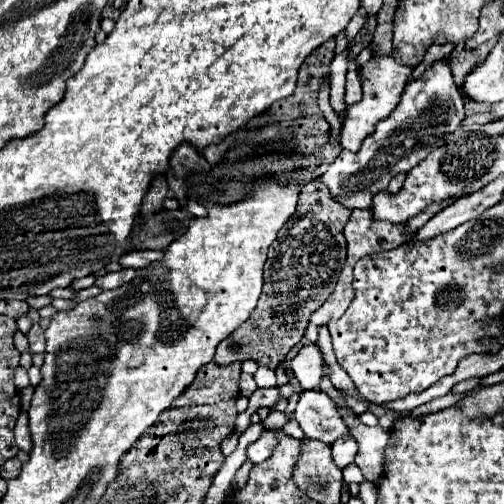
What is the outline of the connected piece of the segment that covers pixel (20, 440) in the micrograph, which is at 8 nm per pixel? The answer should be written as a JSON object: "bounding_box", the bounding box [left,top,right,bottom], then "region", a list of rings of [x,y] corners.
{"bounding_box":[15,412,31,452],"region":[[[21,412],[15,424],[15,442],[23,452],[31,452],[31,432],[27,424],[27,414]]]}

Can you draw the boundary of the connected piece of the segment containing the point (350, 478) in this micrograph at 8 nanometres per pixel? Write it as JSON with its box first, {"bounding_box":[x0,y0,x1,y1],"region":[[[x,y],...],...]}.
{"bounding_box":[343,464,365,484],"region":[[[349,464],[349,466],[343,470],[343,480],[345,480],[347,484],[351,484],[351,482],[357,482],[357,484],[361,484],[365,478],[363,478],[361,470],[359,470],[355,464]]]}

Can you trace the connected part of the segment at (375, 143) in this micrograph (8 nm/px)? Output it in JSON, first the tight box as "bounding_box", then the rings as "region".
{"bounding_box":[321,60,465,210],"region":[[[443,60],[433,62],[417,80],[407,86],[399,106],[387,120],[377,124],[369,138],[363,140],[361,150],[355,154],[341,150],[337,160],[327,168],[327,172],[321,176],[321,182],[327,184],[331,198],[349,210],[369,208],[371,196],[375,196],[379,190],[385,190],[393,176],[399,172],[407,174],[429,152],[445,144],[445,136],[453,134],[465,118],[463,104],[465,100],[453,82],[449,66]]]}

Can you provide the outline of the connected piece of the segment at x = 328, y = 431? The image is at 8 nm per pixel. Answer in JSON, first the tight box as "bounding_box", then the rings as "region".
{"bounding_box":[295,392,349,444],"region":[[[303,392],[295,410],[295,420],[307,438],[315,438],[323,444],[331,444],[339,436],[349,436],[337,406],[325,392]]]}

